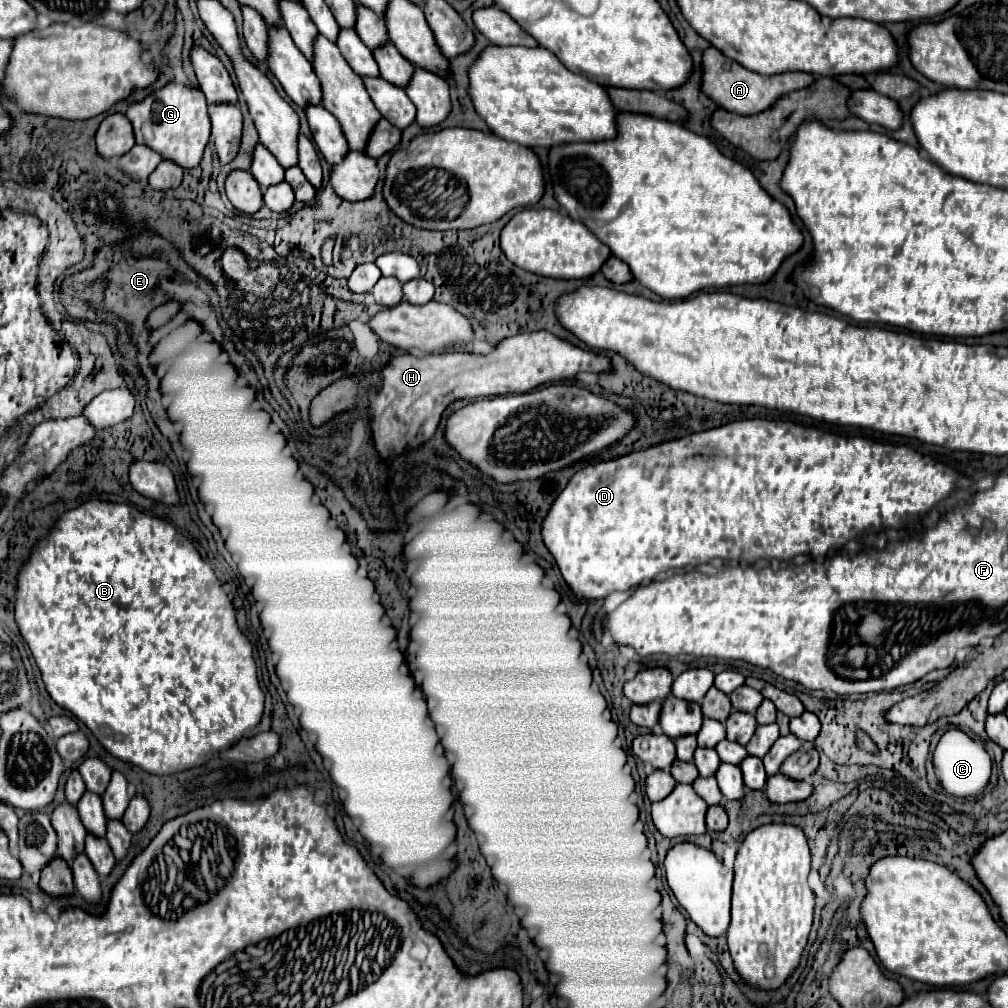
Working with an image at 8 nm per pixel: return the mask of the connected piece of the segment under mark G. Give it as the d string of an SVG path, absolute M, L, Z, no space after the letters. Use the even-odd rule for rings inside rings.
M168 83L160 91L148 95L140 105L140 113L130 113L130 123L138 145L146 145L160 153L164 159L180 165L182 169L194 169L202 161L204 147L210 137L210 117L204 93L180 83Z

